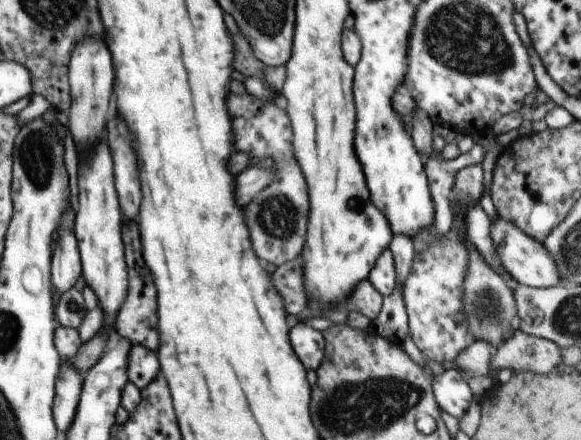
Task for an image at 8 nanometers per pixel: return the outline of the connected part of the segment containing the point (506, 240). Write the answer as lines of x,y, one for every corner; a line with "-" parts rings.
500,217
492,219
490,237
492,237
492,243
496,245
496,255
498,255
500,265
515,282
534,288
546,288
562,283
559,281
556,262
544,247
543,242
532,239
508,219
500,219

